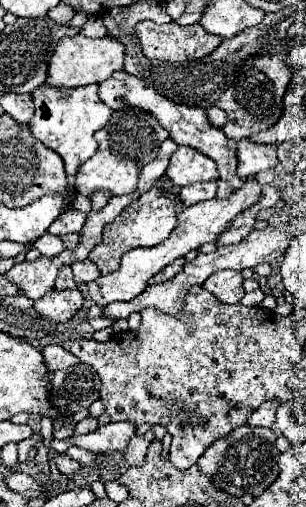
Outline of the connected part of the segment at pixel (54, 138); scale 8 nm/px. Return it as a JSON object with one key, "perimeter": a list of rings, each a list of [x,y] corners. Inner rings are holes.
{"perimeter":[[[42,84],[40,88],[32,90],[32,98],[36,104],[36,114],[30,120],[30,130],[40,142],[44,142],[48,148],[62,156],[66,166],[68,188],[74,190],[74,178],[80,164],[84,164],[98,150],[94,132],[106,126],[112,116],[112,108],[108,108],[98,98],[98,84],[88,84],[82,88],[54,88]]]}

